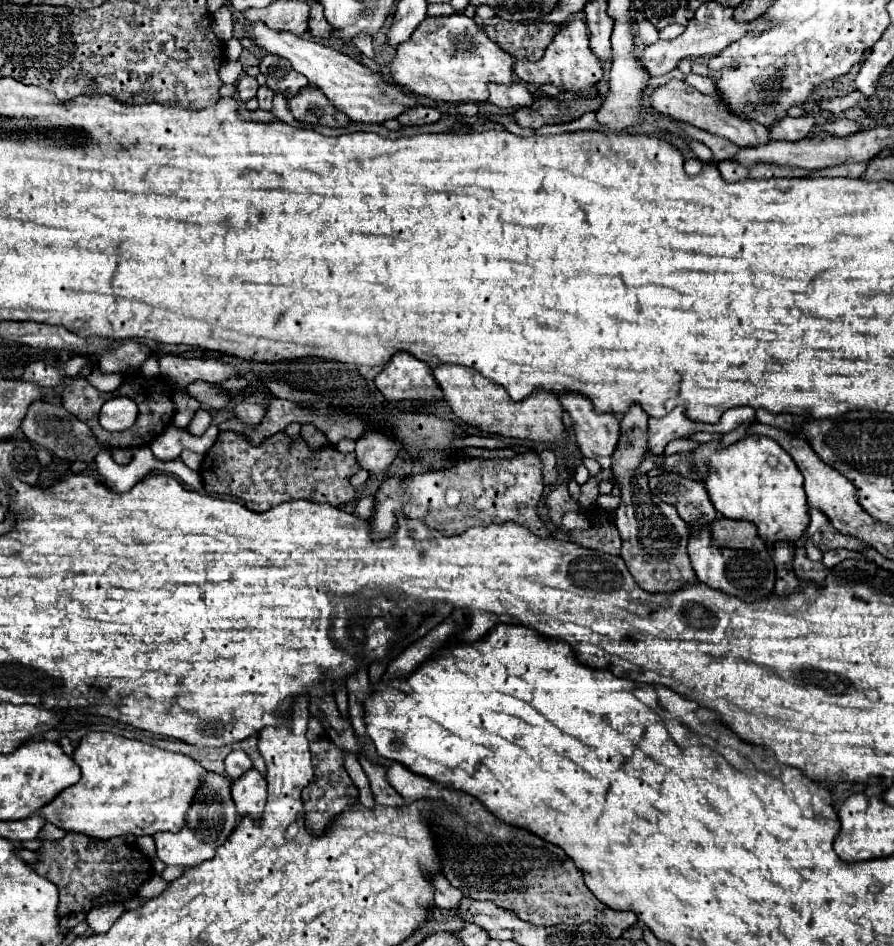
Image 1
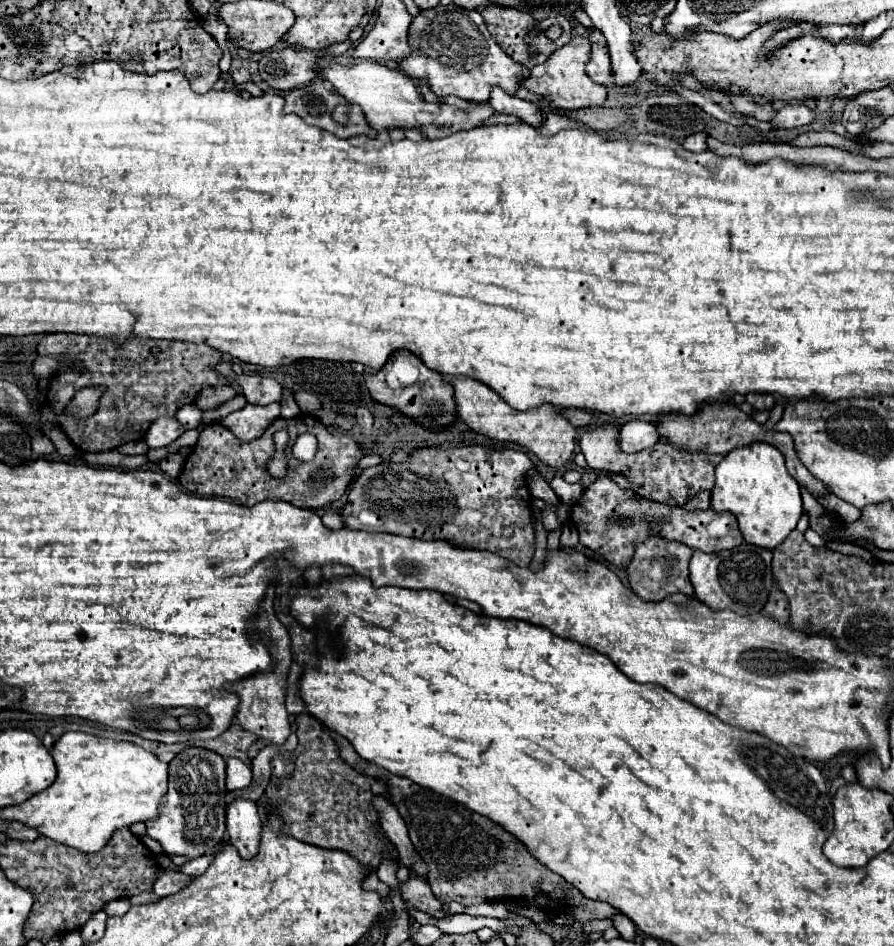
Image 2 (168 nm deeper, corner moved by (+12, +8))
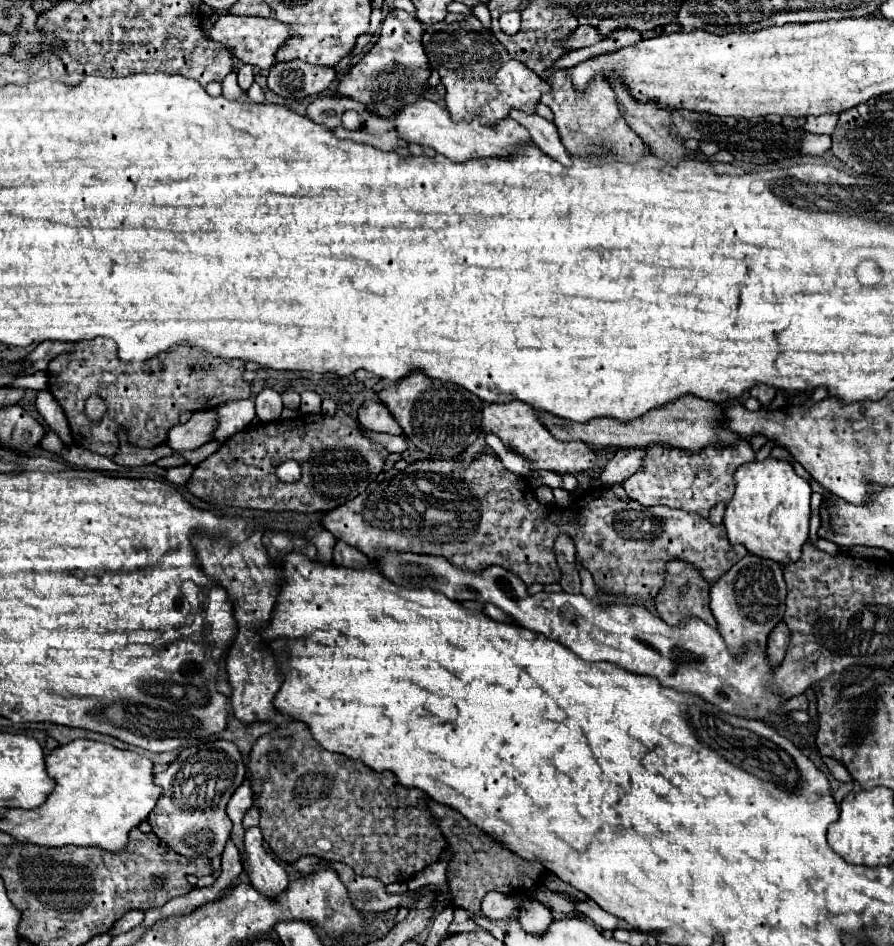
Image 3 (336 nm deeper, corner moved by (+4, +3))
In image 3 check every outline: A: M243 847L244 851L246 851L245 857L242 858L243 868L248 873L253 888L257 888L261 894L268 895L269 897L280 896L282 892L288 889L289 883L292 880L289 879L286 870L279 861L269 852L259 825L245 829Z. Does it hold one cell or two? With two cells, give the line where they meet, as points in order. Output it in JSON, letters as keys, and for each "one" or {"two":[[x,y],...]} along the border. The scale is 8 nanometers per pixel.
{"A":"one"}

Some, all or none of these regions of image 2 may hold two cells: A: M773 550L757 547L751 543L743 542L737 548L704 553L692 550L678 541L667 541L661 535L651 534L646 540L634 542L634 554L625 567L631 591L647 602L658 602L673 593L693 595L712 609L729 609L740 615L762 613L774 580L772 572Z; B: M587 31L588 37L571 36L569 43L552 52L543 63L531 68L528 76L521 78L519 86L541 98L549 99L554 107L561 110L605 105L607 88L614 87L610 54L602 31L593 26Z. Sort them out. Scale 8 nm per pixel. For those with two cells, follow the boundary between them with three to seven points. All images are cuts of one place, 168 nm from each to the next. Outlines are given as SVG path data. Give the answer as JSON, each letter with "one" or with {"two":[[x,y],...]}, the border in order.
{"A":{"two":[[692,550],[688,561],[688,577],[694,593]]},"B":{"two":[[588,37],[590,49],[584,70],[593,80],[606,88]]}}

